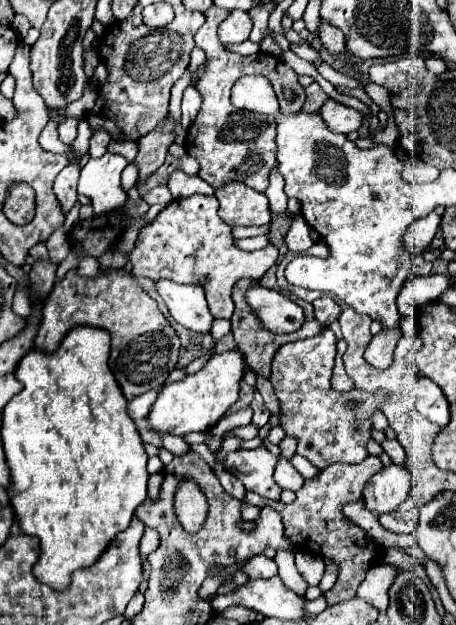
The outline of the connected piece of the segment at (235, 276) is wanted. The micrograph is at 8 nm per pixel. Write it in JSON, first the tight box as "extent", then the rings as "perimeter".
{"extent":[131,195,277,319],"perimeter":[[[191,195],[169,203],[157,219],[141,229],[139,241],[131,251],[133,275],[157,279],[173,279],[175,283],[201,283],[207,293],[209,311],[213,317],[229,319],[233,311],[231,289],[241,277],[263,277],[269,267],[277,261],[277,247],[267,245],[265,249],[247,253],[235,247],[231,227],[217,215],[217,199],[205,195]]]}

